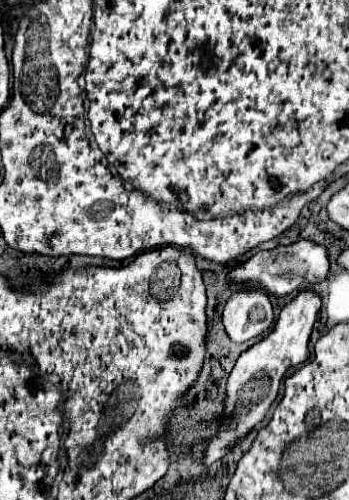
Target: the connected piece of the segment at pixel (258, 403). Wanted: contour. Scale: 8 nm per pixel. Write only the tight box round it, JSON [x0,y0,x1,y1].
[204,291,322,465]

